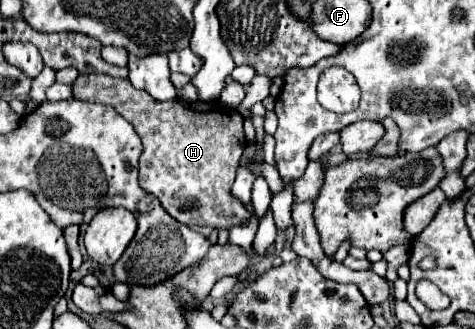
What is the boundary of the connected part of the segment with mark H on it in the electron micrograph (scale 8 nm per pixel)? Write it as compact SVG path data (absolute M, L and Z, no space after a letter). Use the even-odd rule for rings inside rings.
M88 73L88 75L78 75L72 86L72 94L76 99L82 101L92 101L92 103L104 103L114 107L122 117L126 117L136 133L142 139L142 155L140 155L140 187L148 191L150 195L158 197L164 211L170 213L176 221L184 225L204 225L204 227L214 227L214 229L232 229L240 225L244 219L250 219L250 213L230 197L230 187L236 177L236 169L242 156L242 151L246 147L246 137L244 137L244 117L238 113L238 109L230 109L222 103L206 103L206 101L166 101L158 103L154 101L148 93L138 91L132 87L128 79L120 77L110 77L110 75L98 75L98 73Z

